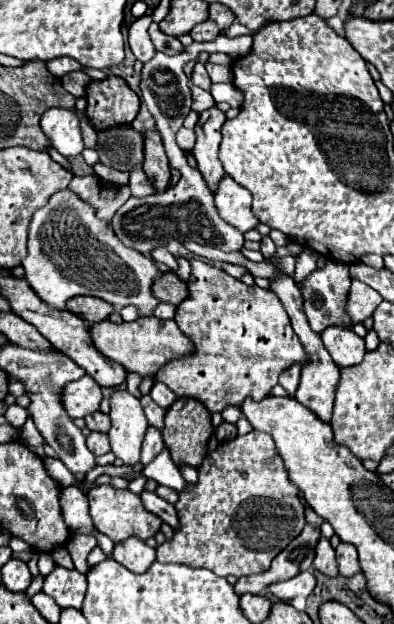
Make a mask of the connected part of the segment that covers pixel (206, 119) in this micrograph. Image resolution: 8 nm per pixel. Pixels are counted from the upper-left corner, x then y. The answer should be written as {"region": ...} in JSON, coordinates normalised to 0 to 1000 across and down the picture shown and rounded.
{"region":[[[541,170],[505,186],[505,196],[495,202],[500,228],[490,234],[490,250],[500,256],[505,276],[515,279],[515,285],[525,288],[525,295],[541,308],[551,304],[551,292],[571,279],[571,272],[551,253],[551,240],[556,240],[556,228],[561,228],[561,202],[571,192],[576,192],[571,179],[561,179],[551,170]]]}

